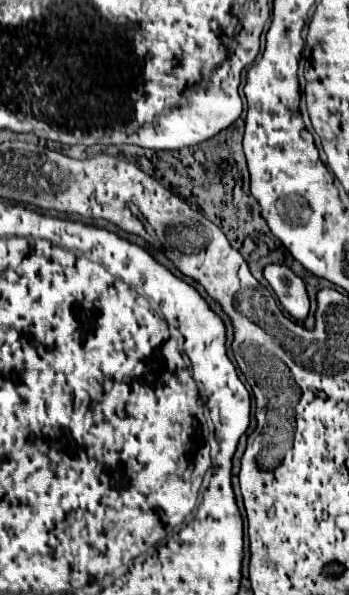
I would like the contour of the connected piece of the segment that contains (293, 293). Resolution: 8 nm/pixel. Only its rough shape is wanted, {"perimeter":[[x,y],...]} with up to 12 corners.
{"perimeter":[[266,265],[264,277],[294,319],[306,319],[304,281],[284,265]]}

